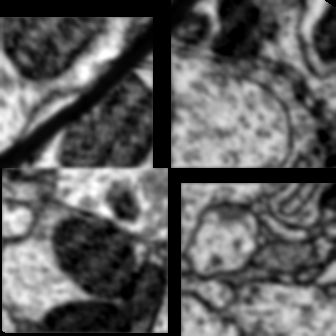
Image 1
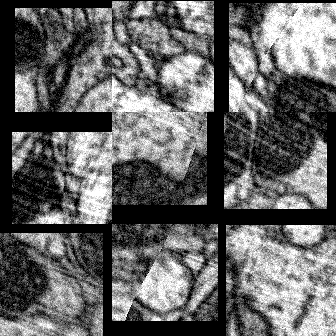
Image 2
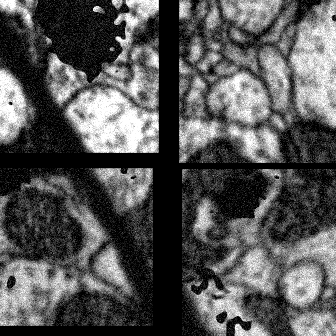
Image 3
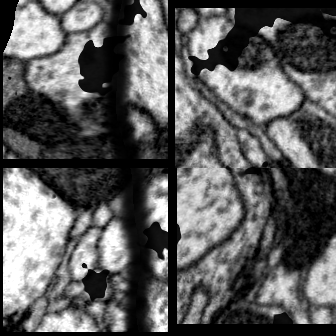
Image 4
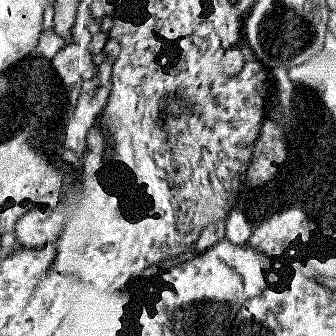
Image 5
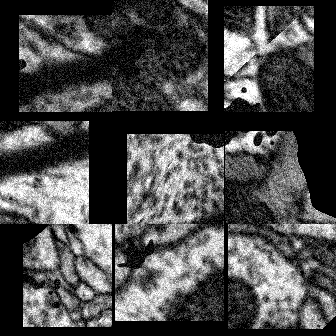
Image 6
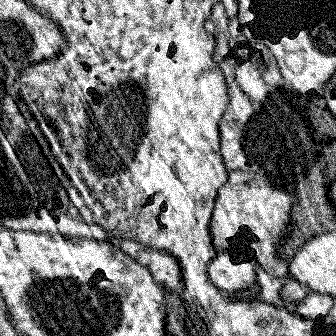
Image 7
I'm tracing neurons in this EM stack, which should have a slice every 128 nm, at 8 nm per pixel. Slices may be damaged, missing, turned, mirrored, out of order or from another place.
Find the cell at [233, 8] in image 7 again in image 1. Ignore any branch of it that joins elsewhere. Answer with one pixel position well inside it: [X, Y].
[224, 237]

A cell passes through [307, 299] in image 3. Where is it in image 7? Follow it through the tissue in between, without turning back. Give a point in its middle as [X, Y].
[231, 271]

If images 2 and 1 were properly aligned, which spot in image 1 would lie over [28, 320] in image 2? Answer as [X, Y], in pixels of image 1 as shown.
[121, 37]

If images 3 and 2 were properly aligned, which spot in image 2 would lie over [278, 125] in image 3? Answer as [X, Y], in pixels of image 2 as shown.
[264, 76]

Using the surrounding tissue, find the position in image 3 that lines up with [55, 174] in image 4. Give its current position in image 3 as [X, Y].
[328, 138]

